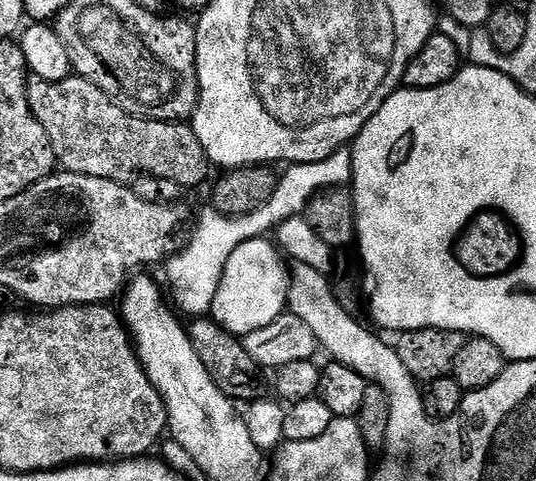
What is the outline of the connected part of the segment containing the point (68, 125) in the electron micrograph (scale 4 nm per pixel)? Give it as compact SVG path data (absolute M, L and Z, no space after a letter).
M76 74L63 81L28 81L27 99L34 118L49 136L56 163L66 172L75 175L100 177L123 185L136 185L141 179L163 179L177 183L182 189L201 185L209 174L211 163L201 147L195 130L188 123L154 121L151 118L129 114L101 92L91 81Z

